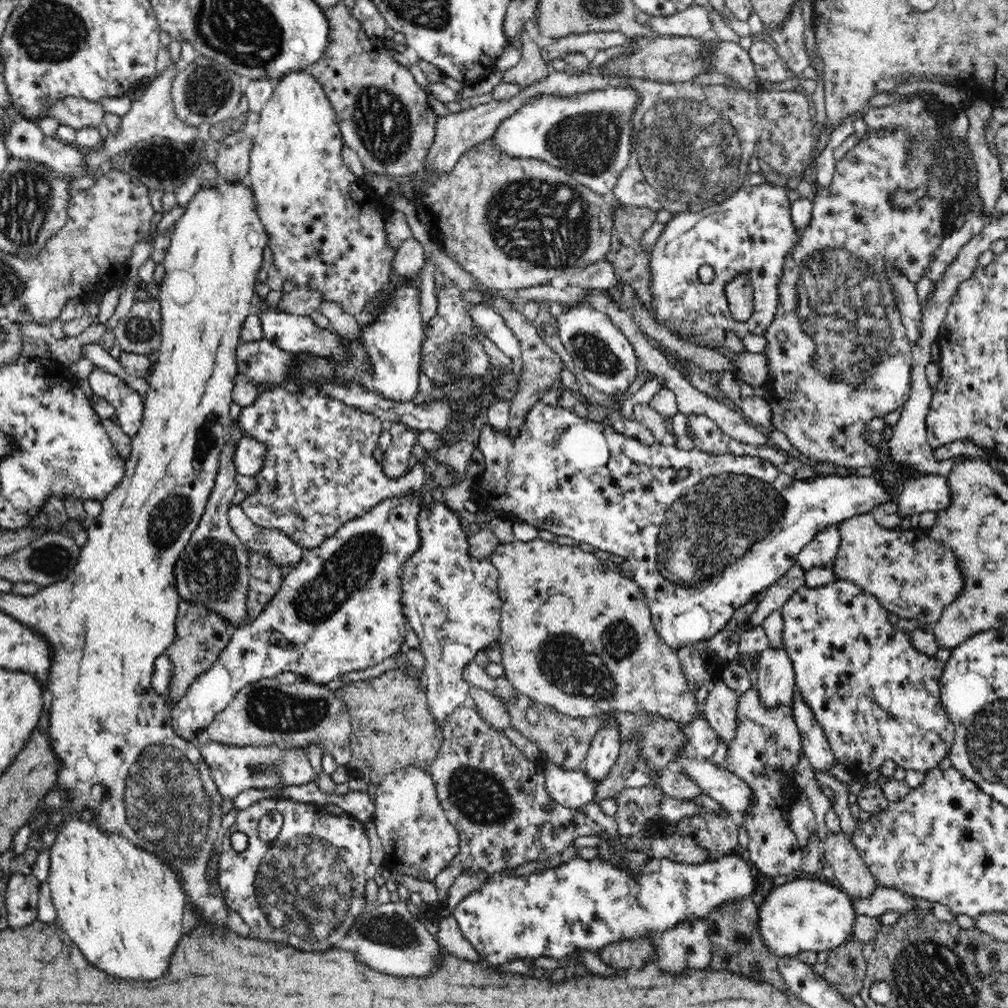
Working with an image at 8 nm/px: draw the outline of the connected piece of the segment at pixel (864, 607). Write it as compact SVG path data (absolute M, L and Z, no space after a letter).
M836 579L826 586L818 586L818 588L808 588L804 584L783 604L781 613L784 621L783 648L793 664L798 696L810 707L814 718L822 727L836 761L844 765L854 778L859 776L874 777L886 760L894 761L904 771L915 770L922 773L934 769L941 760L949 757L951 747L955 742L955 726L941 703L940 678L945 663L935 656L922 654L914 648L910 642L910 633L906 633L890 622L888 619L889 612L882 607L882 603L878 602L874 595L864 593L856 583L842 579Z

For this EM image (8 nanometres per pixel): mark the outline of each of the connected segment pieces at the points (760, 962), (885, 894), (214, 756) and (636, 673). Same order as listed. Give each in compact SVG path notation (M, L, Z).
M751 898L732 904L724 910L714 910L708 916L708 936L711 940L712 960L709 968L713 971L728 970L755 981L766 981L775 989L788 992L787 984L777 969L777 960L762 942L759 933L758 909Z
M876 887L876 890L866 898L850 897L856 909L857 916L868 915L879 917L888 911L896 911L903 915L916 908L916 900L902 891L891 888Z
M210 741L200 747L202 752L204 764L210 769L212 782L215 784L216 790L222 799L234 799L239 796L241 792L248 789L276 789L276 786L302 786L315 780L314 768L308 762L306 758L306 752L309 748L306 748L304 752L298 748L288 748L283 750L278 746L231 746L228 744L221 744L218 742Z
M536 538L531 542L514 540L511 543L499 544L494 549L494 552L489 554L488 559L492 561L499 572L497 587L502 599L502 606L500 615L501 633L498 636L498 642L502 651L501 664L505 672L504 676L511 682L516 692L522 693L534 703L546 706L546 708L550 708L554 712L577 719L590 716L600 717L612 711L623 713L640 712L648 715L660 715L683 726L700 718L702 706L696 702L692 691L688 690L686 677L682 672L677 651L671 650L670 647L666 646L666 643L662 642L658 634L655 634L654 627L651 626L649 606L644 601L645 598L641 588L631 578L628 579L620 575L620 573L609 569L594 553L584 552L577 544L562 545L554 541L544 542L540 538Z

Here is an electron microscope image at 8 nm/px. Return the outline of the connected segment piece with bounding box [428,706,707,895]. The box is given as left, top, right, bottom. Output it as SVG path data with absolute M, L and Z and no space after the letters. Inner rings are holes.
M458 707L443 721L443 744L438 752L436 760L432 762L428 772L437 785L438 798L441 806L446 812L450 824L454 825L460 836L461 846L458 854L453 858L452 864L436 876L434 884L441 895L454 884L456 878L463 874L463 869L470 871L484 871L490 875L494 872L501 872L506 868L516 868L526 862L543 861L550 858L565 848L573 847L574 840L579 836L590 836L596 834L604 840L610 840L612 851L620 850L643 850L649 859L662 856L670 857L674 861L684 861L690 864L702 864L707 862L705 848L699 848L694 839L674 835L662 837L638 837L618 835L614 840L609 838L606 831L593 819L579 810L566 808L558 804L550 797L549 791L545 788L546 778L544 775L544 763L528 762L516 746L504 736L503 732L492 729L488 723L482 721L482 717L473 708Z

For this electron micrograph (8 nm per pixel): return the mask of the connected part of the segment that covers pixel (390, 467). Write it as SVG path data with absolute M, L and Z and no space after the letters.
M393 422L388 429L392 439L391 447L383 452L385 459L380 465L386 477L401 477L408 473L413 448L417 444L416 430L400 422Z

